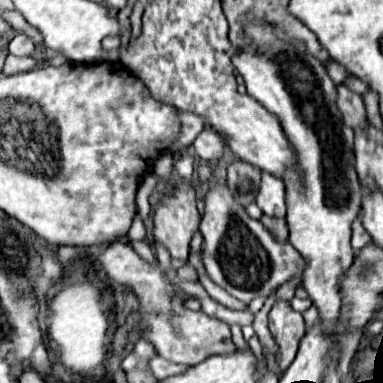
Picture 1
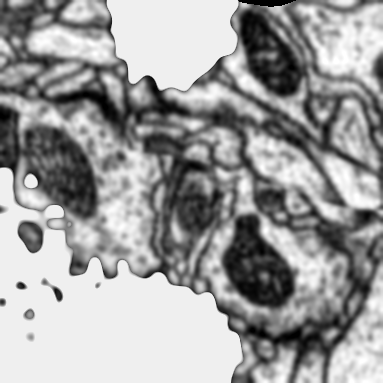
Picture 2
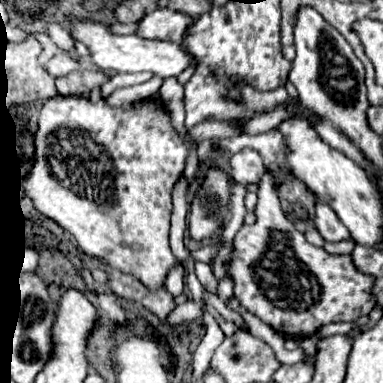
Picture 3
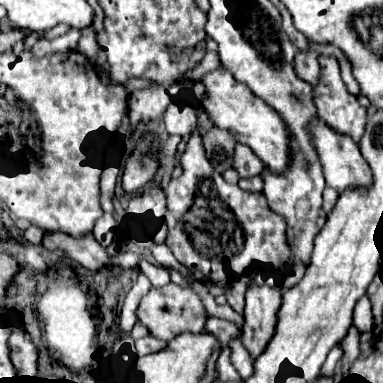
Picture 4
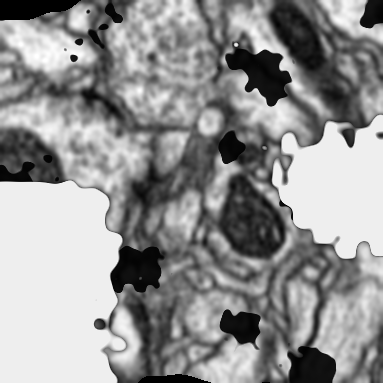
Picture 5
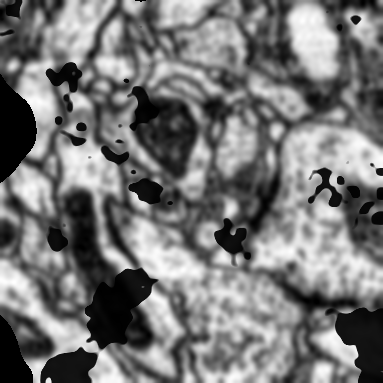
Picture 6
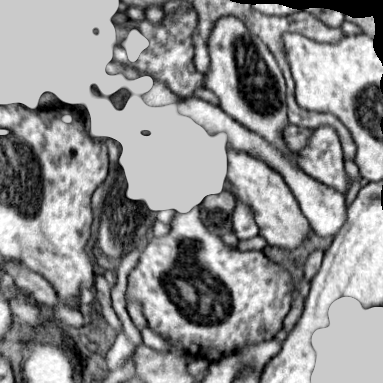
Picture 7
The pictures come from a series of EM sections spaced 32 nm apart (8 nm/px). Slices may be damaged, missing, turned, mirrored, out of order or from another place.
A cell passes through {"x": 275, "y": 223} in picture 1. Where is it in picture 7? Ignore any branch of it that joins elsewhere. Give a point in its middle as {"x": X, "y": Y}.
{"x": 257, "y": 242}

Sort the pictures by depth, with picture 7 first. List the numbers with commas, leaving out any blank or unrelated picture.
7, 2, 3, 4, 5, 6, 1

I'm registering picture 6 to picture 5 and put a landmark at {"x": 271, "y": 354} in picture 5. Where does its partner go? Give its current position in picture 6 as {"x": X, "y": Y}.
{"x": 149, "y": 6}

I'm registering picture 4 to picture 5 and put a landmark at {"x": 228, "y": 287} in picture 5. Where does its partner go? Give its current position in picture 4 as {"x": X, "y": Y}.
{"x": 183, "y": 287}

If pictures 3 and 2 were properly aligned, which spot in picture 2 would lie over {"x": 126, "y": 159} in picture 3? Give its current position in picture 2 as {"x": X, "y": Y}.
{"x": 102, "y": 167}

